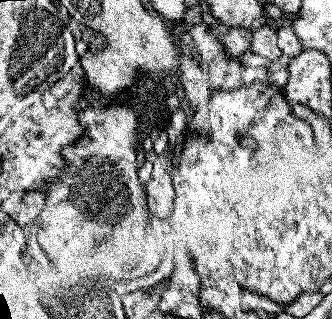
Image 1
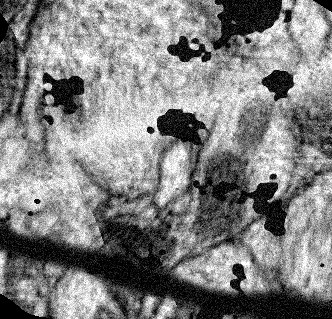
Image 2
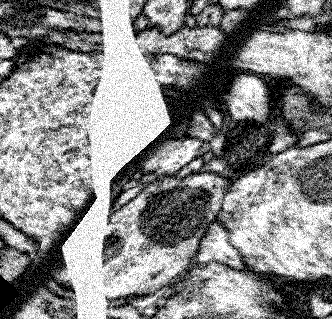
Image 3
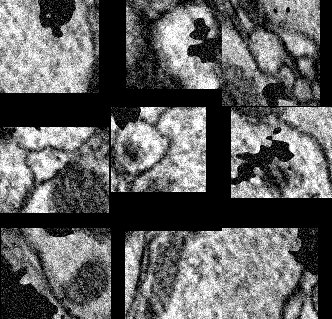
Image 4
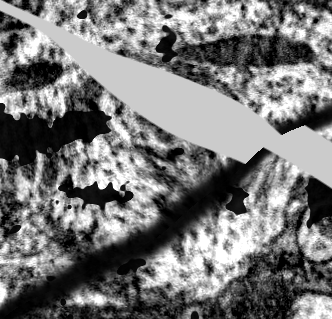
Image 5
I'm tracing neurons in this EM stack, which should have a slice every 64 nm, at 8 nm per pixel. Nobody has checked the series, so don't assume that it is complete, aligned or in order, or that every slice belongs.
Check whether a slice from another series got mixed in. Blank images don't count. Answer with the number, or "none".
5

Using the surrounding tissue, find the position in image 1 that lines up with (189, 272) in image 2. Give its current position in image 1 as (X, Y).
(64, 128)

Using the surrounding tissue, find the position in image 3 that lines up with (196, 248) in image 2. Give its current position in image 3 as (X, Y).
(227, 188)

